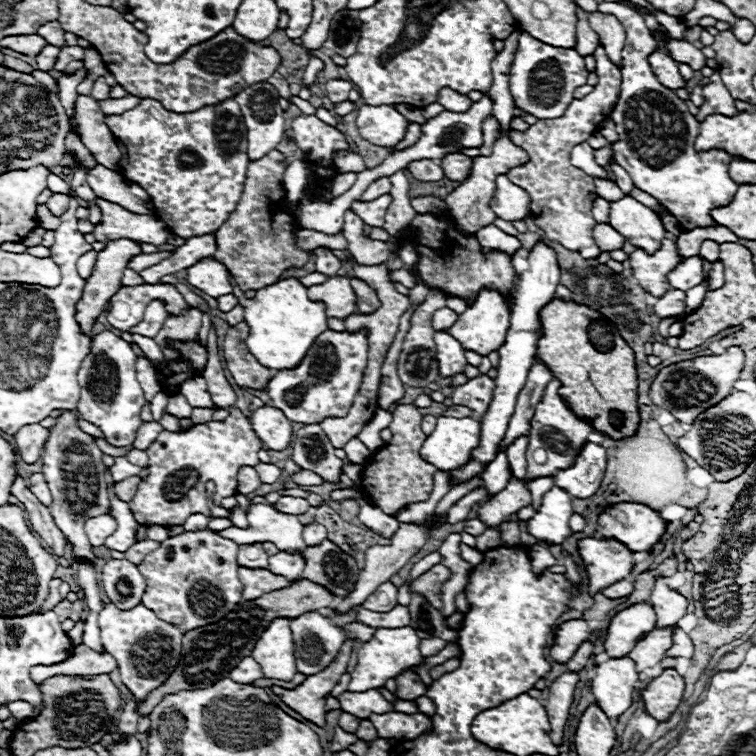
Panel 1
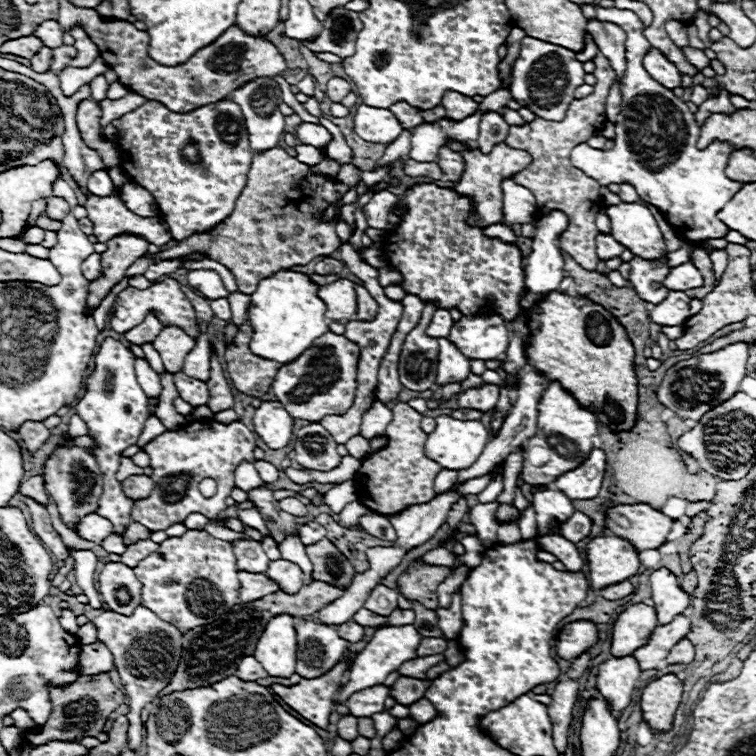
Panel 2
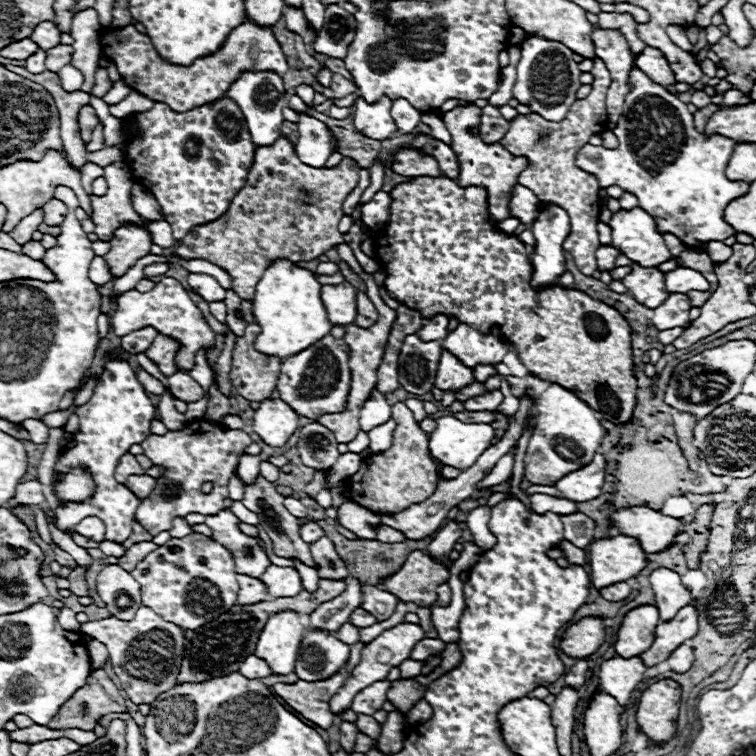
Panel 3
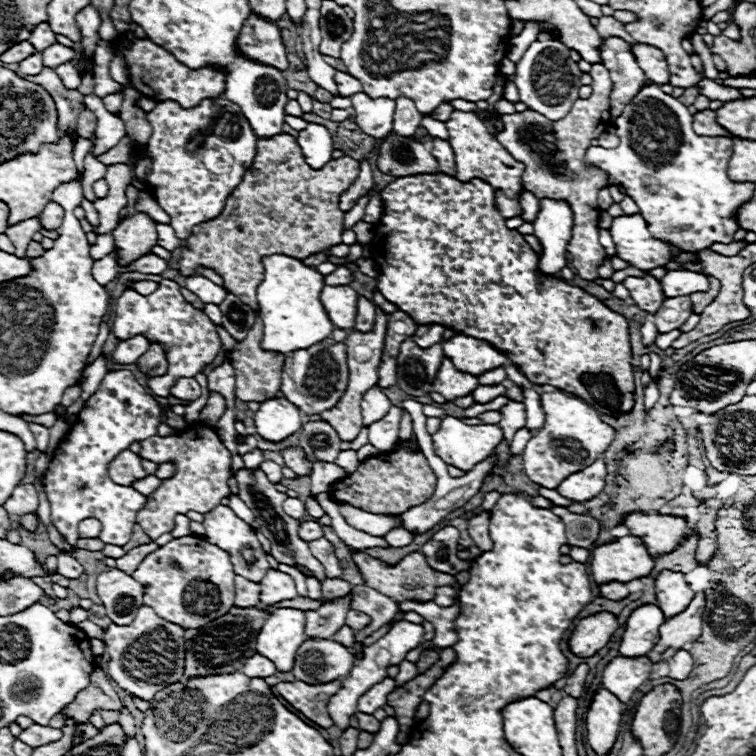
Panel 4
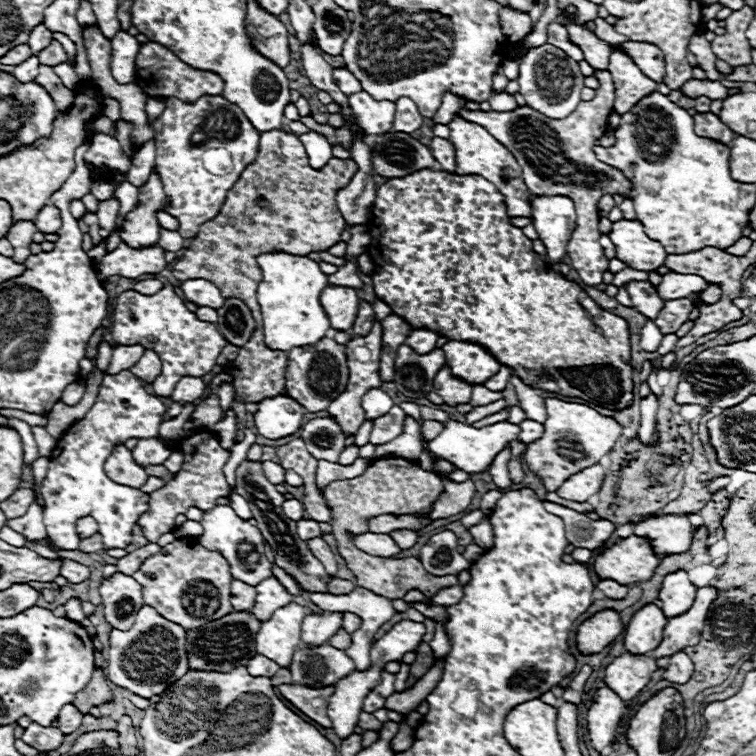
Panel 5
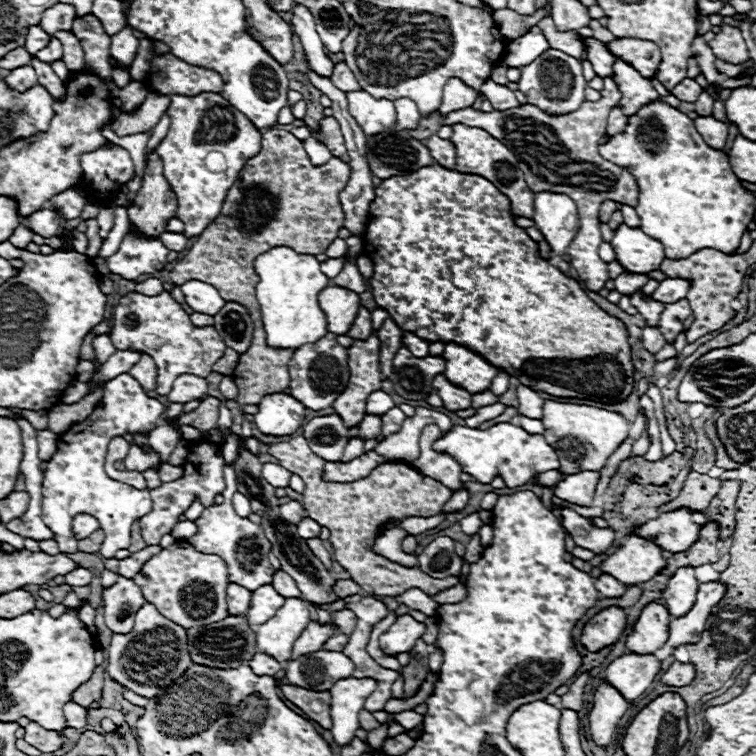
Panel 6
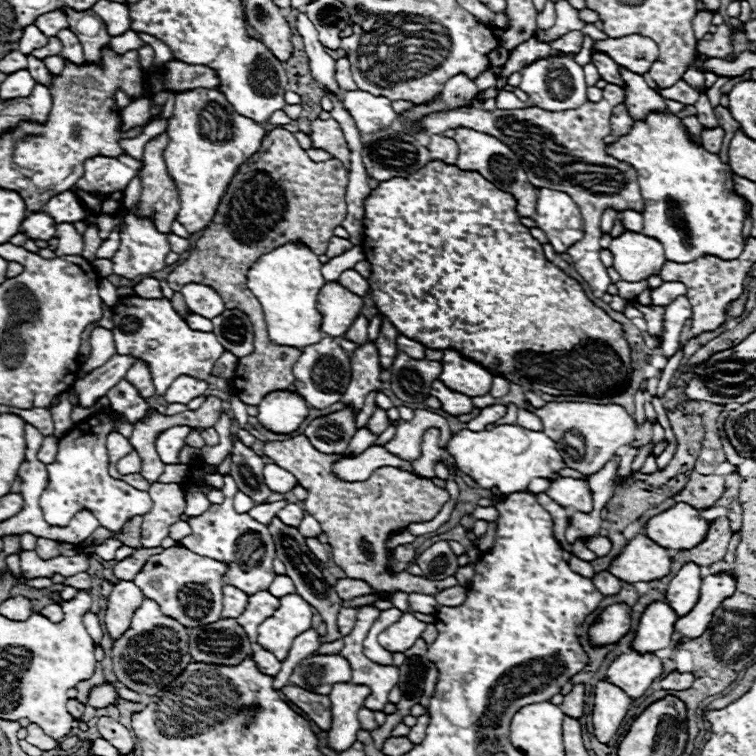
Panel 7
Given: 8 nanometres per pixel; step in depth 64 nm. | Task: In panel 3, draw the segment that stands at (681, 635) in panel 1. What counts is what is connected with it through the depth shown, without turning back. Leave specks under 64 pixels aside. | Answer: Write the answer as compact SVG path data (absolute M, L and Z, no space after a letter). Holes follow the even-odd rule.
M684 644L682 648L676 648L674 654L670 654L670 660L668 660L670 668L674 672L678 672L678 674L688 672L690 666L692 666L692 662L694 662L694 654L692 654L692 648L688 644Z

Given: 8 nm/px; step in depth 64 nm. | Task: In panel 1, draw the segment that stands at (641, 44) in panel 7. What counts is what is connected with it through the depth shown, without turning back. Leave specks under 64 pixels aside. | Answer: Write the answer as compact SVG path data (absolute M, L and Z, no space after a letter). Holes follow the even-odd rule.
M662 50L652 52L650 58L648 58L648 62L650 62L650 68L652 68L652 72L656 74L658 82L660 82L660 84L666 84L666 88L678 90L678 88L684 88L684 86L686 86L684 78L680 76L678 62L672 60L668 54L664 54Z

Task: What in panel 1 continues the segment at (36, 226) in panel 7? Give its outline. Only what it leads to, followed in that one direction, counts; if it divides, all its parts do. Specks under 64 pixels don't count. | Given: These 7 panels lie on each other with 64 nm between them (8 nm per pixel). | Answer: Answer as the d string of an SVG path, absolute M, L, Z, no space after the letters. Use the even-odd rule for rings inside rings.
M52 194L46 202L48 210L54 214L54 216L62 216L66 210L68 210L68 196L64 194Z

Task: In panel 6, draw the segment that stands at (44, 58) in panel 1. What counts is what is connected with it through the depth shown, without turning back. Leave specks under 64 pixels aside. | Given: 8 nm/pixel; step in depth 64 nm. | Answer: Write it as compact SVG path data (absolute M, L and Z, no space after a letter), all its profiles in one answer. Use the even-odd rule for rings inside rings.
M30 64L16 68L6 76L6 86L16 90L16 92L26 92L26 88L32 88L34 84L38 84L38 82L36 82L34 68Z

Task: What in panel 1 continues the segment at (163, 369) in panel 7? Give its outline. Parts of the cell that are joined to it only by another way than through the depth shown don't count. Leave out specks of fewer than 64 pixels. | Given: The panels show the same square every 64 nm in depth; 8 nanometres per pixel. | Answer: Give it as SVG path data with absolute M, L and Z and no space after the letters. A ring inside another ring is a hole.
M142 284L142 286L122 286L110 298L106 316L116 330L130 330L144 316L146 306L152 300L164 300L168 314L182 314L190 306L174 284ZM138 357L135 362L138 382L144 390L146 400L150 402L158 392L162 392L163 386L158 379L157 372L150 361L145 357Z

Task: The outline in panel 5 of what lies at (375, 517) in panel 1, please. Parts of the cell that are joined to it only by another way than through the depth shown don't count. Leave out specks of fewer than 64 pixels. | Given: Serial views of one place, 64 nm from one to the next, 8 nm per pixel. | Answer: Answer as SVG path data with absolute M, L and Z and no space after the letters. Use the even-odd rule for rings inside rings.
M394 530L390 536L394 538L394 542L396 542L402 550L408 550L408 548L412 548L412 546L418 542L418 534L412 532L412 530Z

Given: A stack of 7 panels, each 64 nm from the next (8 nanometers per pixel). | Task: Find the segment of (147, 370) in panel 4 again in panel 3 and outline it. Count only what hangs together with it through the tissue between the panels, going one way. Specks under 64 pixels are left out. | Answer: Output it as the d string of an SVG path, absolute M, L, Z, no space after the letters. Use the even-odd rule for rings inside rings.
M158 334L154 342L146 350L146 356L158 367L166 377L176 372L174 357L180 348L180 343L175 342L166 335Z

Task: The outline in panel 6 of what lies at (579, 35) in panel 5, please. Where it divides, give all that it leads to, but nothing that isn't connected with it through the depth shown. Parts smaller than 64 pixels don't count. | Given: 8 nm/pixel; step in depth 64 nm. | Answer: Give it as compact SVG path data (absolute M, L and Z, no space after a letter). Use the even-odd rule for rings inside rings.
M590 38L588 42L588 62L594 66L596 74L600 78L614 78L614 72L612 72L612 66L614 66L614 56L610 56L610 52L606 52L606 46L604 44L598 44L598 40Z

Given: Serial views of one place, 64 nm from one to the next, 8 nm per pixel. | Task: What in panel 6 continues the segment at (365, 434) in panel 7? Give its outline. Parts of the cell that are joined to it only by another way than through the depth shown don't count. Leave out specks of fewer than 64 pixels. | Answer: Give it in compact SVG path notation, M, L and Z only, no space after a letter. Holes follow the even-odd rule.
M354 436L350 442L348 442L348 446L346 446L346 450L344 450L344 458L342 460L352 460L352 458L356 458L356 456L360 456L362 452L364 452L364 438L360 438L360 436Z

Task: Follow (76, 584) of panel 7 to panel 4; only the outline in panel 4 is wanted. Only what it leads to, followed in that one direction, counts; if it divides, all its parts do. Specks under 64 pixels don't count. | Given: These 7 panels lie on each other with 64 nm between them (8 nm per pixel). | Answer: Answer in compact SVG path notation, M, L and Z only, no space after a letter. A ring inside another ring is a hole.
M60 552L58 554L58 574L74 580L74 578L80 578L84 574L84 566L78 560L70 558L68 554L62 554Z

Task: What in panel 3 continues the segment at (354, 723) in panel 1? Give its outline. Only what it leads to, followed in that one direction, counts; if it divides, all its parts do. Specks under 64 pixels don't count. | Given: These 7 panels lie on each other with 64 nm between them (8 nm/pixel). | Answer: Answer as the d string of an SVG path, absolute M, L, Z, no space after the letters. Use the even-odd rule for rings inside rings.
M342 722L340 724L340 746L346 750L346 752L352 752L352 746L356 742L356 734L360 730L356 728L356 724L352 722Z

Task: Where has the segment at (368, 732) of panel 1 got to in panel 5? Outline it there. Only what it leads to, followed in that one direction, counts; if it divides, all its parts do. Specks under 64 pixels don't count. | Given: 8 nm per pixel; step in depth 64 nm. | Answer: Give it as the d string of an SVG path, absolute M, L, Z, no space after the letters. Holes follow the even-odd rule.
M360 712L360 722L358 722L358 726L360 726L362 730L380 730L380 728L382 728L382 722L378 722L378 720L374 718L374 714Z

